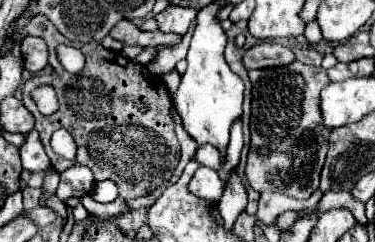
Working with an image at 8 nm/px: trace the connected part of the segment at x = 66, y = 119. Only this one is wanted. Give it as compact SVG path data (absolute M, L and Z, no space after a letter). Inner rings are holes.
M35 17L23 27L21 35L35 35L41 37L47 43L49 49L49 65L53 69L51 75L41 77L39 81L27 81L21 85L23 93L23 105L33 113L35 117L35 129L41 135L41 141L45 145L45 151L51 159L51 165L63 173L65 169L81 163L87 165L95 179L109 179L119 187L121 199L135 199L149 195L157 187L169 183L173 177L173 171L179 163L181 151L179 141L175 137L175 119L171 115L171 95L163 83L163 79L151 71L147 71L143 65L129 61L121 53L105 49L101 43L77 43L63 37L47 19ZM59 43L73 45L85 55L85 69L77 75L67 73L55 55L55 47ZM41 85L53 85L57 99L59 99L59 111L55 115L41 115L37 111L37 105L29 97L29 91ZM59 127L65 127L71 131L75 145L77 145L77 157L75 161L67 161L53 153L49 139L53 131Z

